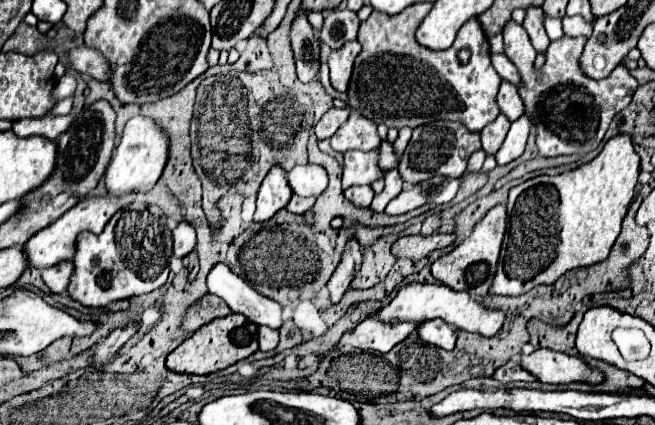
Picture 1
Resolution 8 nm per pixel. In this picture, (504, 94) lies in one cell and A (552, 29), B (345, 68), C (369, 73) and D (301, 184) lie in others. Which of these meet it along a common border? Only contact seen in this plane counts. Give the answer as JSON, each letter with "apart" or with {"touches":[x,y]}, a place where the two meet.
{"A":"apart","B":"apart","C":{"touches":[496,97]},"D":"apart"}

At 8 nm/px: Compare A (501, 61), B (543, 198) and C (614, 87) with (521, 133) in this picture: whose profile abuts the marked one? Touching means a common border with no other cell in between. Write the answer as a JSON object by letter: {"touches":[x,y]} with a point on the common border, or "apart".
{"A":"apart","B":"apart","C":{"touches":[528,117]}}

